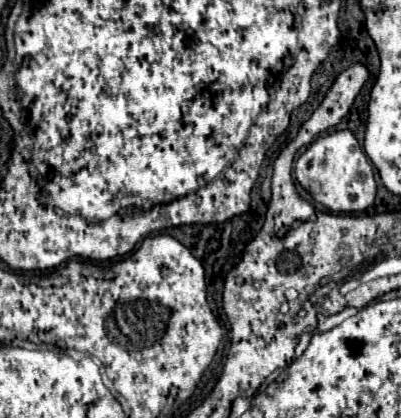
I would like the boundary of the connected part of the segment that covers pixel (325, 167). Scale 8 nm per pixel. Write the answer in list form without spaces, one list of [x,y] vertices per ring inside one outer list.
[[[335,131],[315,139],[297,159],[295,177],[315,201],[335,213],[361,213],[375,201],[375,177],[367,155],[351,131]]]

